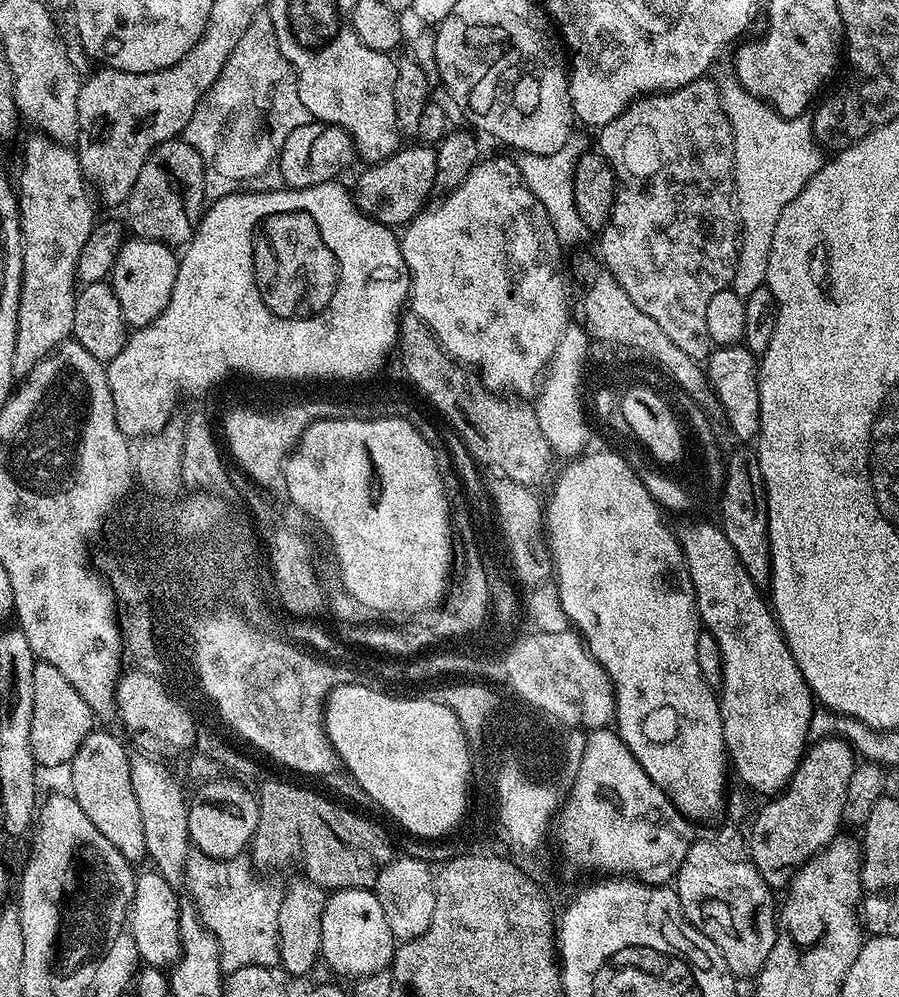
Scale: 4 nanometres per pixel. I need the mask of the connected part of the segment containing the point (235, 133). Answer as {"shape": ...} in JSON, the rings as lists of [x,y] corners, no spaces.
{"shape":[[[261,14],[246,26],[246,34],[238,38],[238,46],[230,54],[222,74],[208,91],[196,113],[185,126],[183,135],[189,144],[193,144],[200,156],[208,156],[224,176],[251,176],[252,179],[262,177],[263,172],[273,171],[277,163],[280,149],[284,147],[286,138],[298,126],[306,126],[310,117],[306,106],[302,106],[302,98],[298,94],[296,74],[292,70],[292,63],[280,53],[278,38],[274,34],[272,19],[266,14]]]}

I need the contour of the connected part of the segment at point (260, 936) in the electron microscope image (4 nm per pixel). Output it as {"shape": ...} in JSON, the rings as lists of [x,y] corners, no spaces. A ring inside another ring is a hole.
{"shape":[[[195,850],[189,851],[184,863],[183,887],[188,887],[191,903],[196,905],[201,922],[216,939],[220,970],[224,974],[251,964],[271,969],[280,964],[277,905],[268,897],[267,890],[260,885],[255,874],[247,859],[211,860]]]}

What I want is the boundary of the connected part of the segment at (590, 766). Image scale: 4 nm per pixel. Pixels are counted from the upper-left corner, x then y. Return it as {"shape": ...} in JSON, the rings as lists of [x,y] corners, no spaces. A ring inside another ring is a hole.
{"shape":[[[611,727],[597,728],[587,733],[584,757],[576,768],[572,789],[566,796],[571,801],[564,819],[561,821],[561,843],[564,844],[569,860],[583,865],[587,874],[615,874],[620,878],[635,878],[643,884],[667,885],[682,866],[686,850],[697,839],[693,821],[670,802],[670,798],[653,782],[650,774],[642,770],[638,758],[630,754],[626,742],[622,742],[619,732]]]}

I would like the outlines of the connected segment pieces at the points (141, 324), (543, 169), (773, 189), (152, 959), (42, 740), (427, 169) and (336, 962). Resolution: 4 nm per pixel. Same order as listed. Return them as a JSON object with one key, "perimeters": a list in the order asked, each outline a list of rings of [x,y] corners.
{"perimeters":[[[[128,238],[120,245],[110,283],[129,329],[145,328],[158,318],[158,314],[162,314],[162,310],[166,310],[166,302],[170,302],[170,294],[174,294],[174,282],[180,269],[177,253],[172,252],[175,251],[169,245],[157,240]]],[[[573,138],[566,142],[566,146],[562,146],[562,150],[558,150],[554,154],[539,156],[525,152],[518,160],[520,179],[524,181],[530,194],[534,194],[534,198],[538,198],[538,202],[542,202],[542,206],[546,206],[546,214],[550,218],[550,222],[554,226],[554,234],[562,246],[580,244],[590,236],[582,218],[578,218],[578,210],[574,206],[574,166],[585,150],[586,144],[583,144],[579,138]]],[[[735,78],[719,81],[718,87],[734,134],[732,183],[739,228],[736,269],[730,287],[746,297],[765,287],[774,226],[778,226],[782,210],[798,198],[806,182],[820,169],[822,149],[812,133],[811,119],[795,116],[788,120],[779,116],[770,105],[750,95]]],[[[149,870],[144,875],[141,873],[136,879],[135,892],[129,903],[129,931],[134,938],[137,957],[149,967],[168,968],[180,957],[180,900],[176,898],[175,892],[175,887],[155,870]]],[[[38,662],[34,666],[33,710],[30,718],[30,750],[37,765],[41,769],[56,768],[59,764],[67,765],[74,758],[78,746],[93,731],[94,714],[84,699],[66,682],[62,670],[54,670],[54,666]]],[[[419,142],[413,145],[413,148],[401,147],[390,158],[365,167],[365,172],[357,178],[354,187],[356,206],[371,220],[389,226],[404,226],[429,203],[428,195],[436,188],[436,148]]],[[[342,888],[327,897],[321,916],[319,955],[338,975],[355,978],[373,976],[392,963],[392,953],[397,947],[390,926],[386,926],[386,914],[382,914],[382,906],[378,906],[375,891]]]]}

